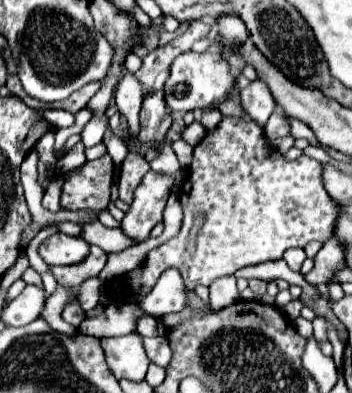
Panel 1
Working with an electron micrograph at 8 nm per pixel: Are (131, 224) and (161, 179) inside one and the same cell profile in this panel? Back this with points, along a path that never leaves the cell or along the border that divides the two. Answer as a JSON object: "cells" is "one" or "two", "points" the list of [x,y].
{"cells":"one","points":[[137,209]]}

